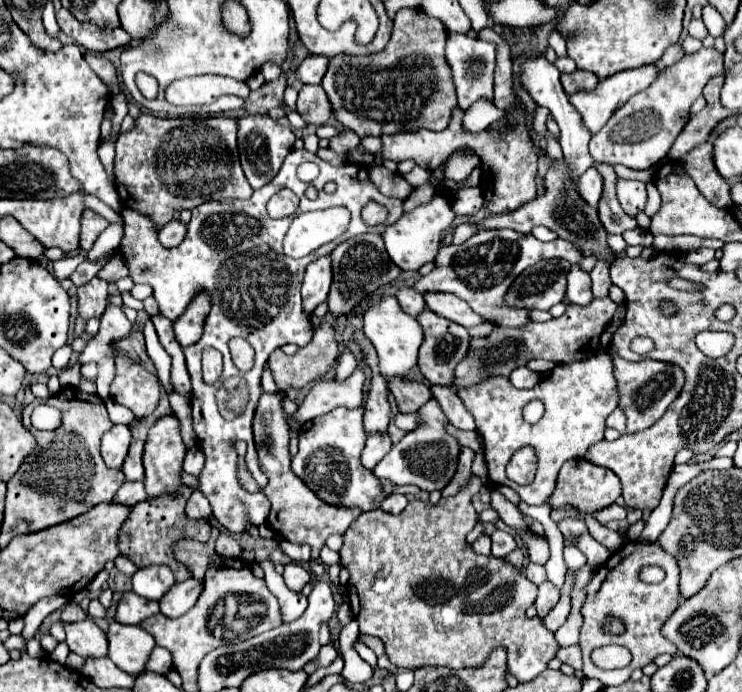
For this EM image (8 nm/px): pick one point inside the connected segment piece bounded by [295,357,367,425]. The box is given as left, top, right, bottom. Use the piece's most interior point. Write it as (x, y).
(327, 394)

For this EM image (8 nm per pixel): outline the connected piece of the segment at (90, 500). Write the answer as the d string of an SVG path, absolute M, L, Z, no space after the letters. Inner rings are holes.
M65 387L51 399L35 399L21 411L21 421L37 439L37 453L31 455L17 475L7 483L7 501L5 501L5 519L1 535L5 535L5 545L15 535L35 533L51 525L59 525L67 519L73 519L97 503L111 503L117 489L125 483L121 471L107 469L101 459L99 445L105 431L113 427L103 401L97 395L81 393L77 387ZM39 403L51 403L61 409L63 423L57 431L39 431L31 425L31 411ZM29 467L45 467L45 477L35 475L29 479Z

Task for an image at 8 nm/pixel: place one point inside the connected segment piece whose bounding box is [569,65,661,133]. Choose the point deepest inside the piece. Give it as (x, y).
(597, 106)

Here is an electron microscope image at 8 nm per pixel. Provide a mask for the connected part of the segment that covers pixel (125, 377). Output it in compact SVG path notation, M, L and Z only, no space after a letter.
M115 349L114 354L117 356L117 375L111 383L111 399L129 407L137 419L151 415L159 403L159 379L122 351Z

